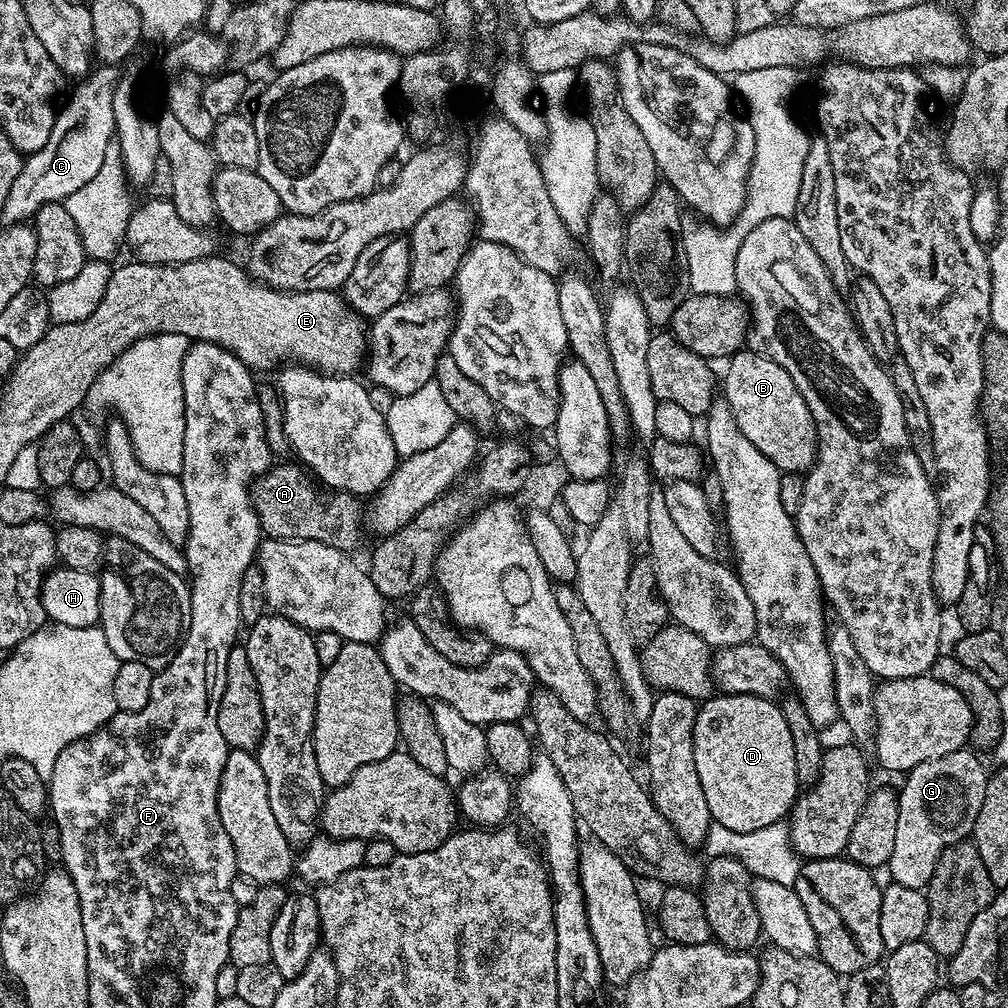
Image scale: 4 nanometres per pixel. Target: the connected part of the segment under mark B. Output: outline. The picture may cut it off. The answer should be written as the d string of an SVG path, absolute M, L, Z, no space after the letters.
M741 350L733 356L727 357L728 369L724 372L724 380L722 376L723 399L727 400L742 434L746 434L746 438L750 438L750 442L754 442L754 446L758 446L758 450L762 450L762 454L766 454L766 458L770 458L770 462L774 462L774 466L779 468L781 473L807 473L816 462L816 445L818 443L816 423L812 421L810 410L806 406L798 386L794 386L790 374L786 374L786 370L782 370L782 366L778 366L778 362L774 362L759 351L748 351Z

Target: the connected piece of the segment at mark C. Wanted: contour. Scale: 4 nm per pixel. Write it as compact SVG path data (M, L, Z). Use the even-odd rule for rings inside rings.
M101 63L93 67L87 77L72 92L72 97L56 113L54 130L42 150L31 153L25 159L10 194L6 194L6 206L2 210L3 223L23 224L31 221L38 209L47 204L59 204L74 190L82 190L106 158L106 150L114 142L116 123L114 122L114 94L116 85L121 83L121 69L115 64Z

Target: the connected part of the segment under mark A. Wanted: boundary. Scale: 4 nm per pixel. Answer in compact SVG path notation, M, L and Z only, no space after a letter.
M277 463L252 485L252 509L260 519L261 533L273 540L309 540L355 553L360 539L366 536L366 512L361 501L348 492L338 491L333 491L327 500L313 477L299 463L291 463Z

